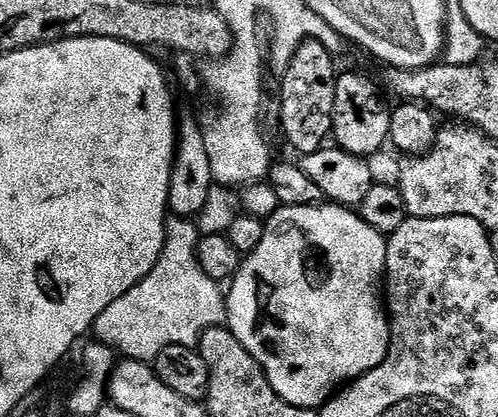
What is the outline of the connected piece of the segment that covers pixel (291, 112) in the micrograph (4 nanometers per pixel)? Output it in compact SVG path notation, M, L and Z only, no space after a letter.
M306 40L298 46L290 66L282 74L280 84L280 128L290 147L300 156L325 147L332 136L332 111L338 67L333 53L323 40Z

